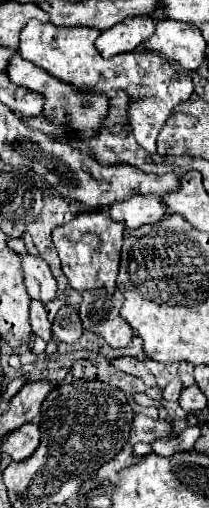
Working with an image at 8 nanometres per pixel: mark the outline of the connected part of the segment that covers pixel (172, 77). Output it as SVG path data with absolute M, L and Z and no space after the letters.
M29 21L21 33L19 55L33 65L41 67L49 75L57 77L63 83L73 85L81 93L95 93L113 97L119 89L123 89L133 101L141 99L141 107L129 107L129 125L133 127L133 135L137 143L155 153L155 139L165 125L165 119L171 115L173 107L187 101L193 93L193 81L189 75L177 73L161 55L145 51L137 55L121 55L121 57L101 57L95 49L95 39L99 37L97 29L91 27L55 27L51 23Z

